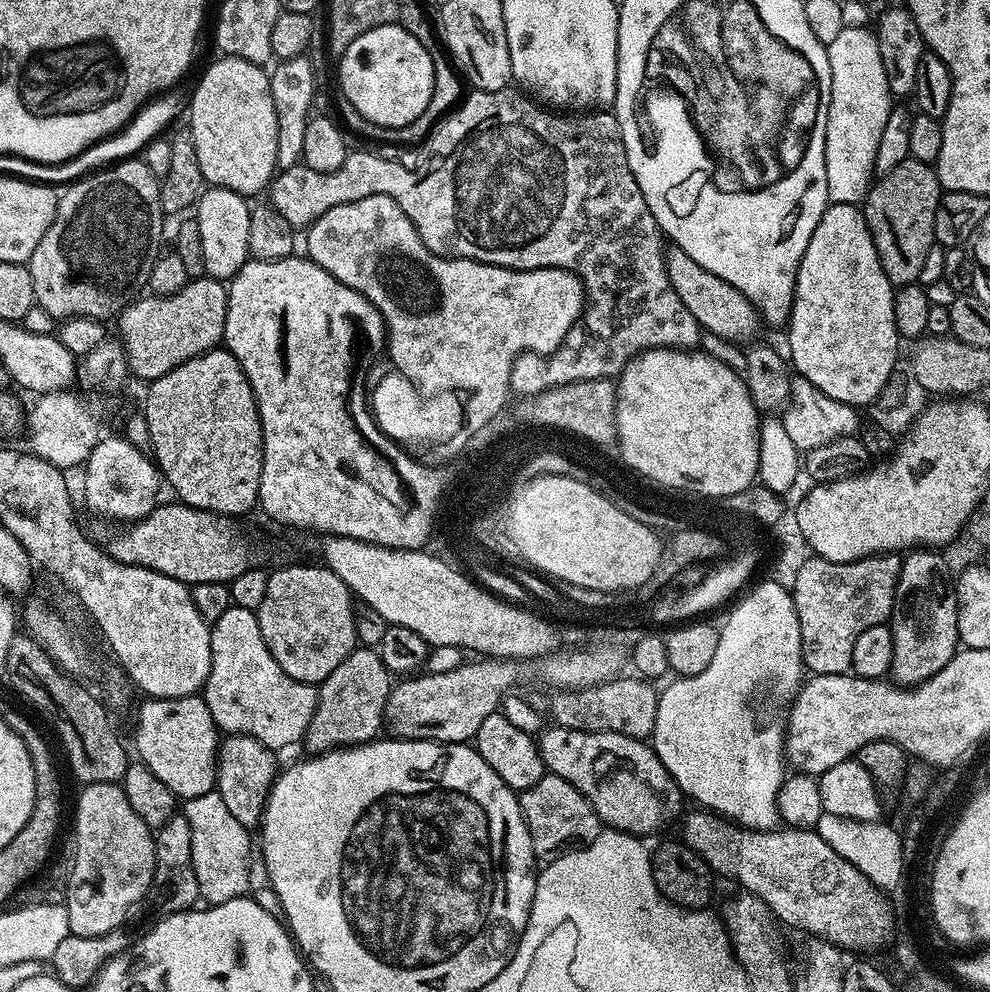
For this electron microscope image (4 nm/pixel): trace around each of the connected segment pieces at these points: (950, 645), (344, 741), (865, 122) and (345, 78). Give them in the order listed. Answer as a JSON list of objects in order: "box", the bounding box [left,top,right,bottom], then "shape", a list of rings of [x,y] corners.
[{"box":[889,548,960,686],"shape":[[[934,548],[913,549],[901,561],[889,628],[895,652],[891,675],[902,686],[915,686],[942,670],[960,644],[954,576],[937,552]]]},{"box":[303,647,393,754],"shape":[[[356,647],[318,685],[314,718],[310,718],[310,726],[303,739],[303,743],[308,744],[307,751],[319,754],[377,739],[385,727],[384,711],[393,687],[393,677],[382,662],[379,651],[375,647]]]},{"box":[824,27,894,206],"shape":[[[844,27],[826,47],[832,75],[824,151],[828,198],[833,204],[860,206],[874,183],[875,154],[894,107],[894,97],[887,88],[877,33],[871,27]]]},{"box":[338,22,434,127],"shape":[[[399,22],[375,26],[351,42],[338,58],[339,95],[350,100],[370,122],[382,127],[402,127],[414,122],[430,106],[434,90],[434,62],[419,39]]]}]

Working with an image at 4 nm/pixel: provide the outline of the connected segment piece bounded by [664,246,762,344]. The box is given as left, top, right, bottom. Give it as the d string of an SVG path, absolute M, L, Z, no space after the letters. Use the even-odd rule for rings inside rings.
M672 246L664 253L666 258L666 274L670 274L670 284L674 286L674 294L682 298L686 310L694 314L701 329L720 340L733 340L740 344L743 340L752 342L757 339L756 331L762 328L762 321L755 306L742 294L742 290L734 290L730 282L722 282L718 274L710 274L710 270L702 270L686 250Z

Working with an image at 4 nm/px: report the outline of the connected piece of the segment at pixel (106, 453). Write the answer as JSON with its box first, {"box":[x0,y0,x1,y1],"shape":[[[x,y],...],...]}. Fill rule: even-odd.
{"box":[84,435,162,522],"shape":[[[123,435],[101,437],[84,463],[84,498],[96,513],[114,518],[116,522],[135,522],[146,517],[158,503],[158,488],[162,478],[155,461],[138,450]]]}

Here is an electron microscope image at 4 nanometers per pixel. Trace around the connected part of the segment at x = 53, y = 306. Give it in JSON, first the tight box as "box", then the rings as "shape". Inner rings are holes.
{"box":[27,158,166,322],"shape":[[[129,158],[93,171],[91,174],[85,174],[71,181],[63,191],[59,193],[56,202],[54,222],[50,222],[46,234],[42,234],[42,242],[38,242],[34,254],[27,262],[30,278],[34,278],[34,294],[36,295],[37,305],[51,314],[56,322],[69,320],[71,316],[85,316],[86,318],[107,321],[108,316],[115,317],[120,309],[125,307],[133,297],[143,293],[148,288],[150,270],[154,270],[154,262],[162,255],[160,239],[164,236],[166,217],[160,201],[160,180],[154,174],[150,174],[150,166],[146,166],[143,159]]]}

